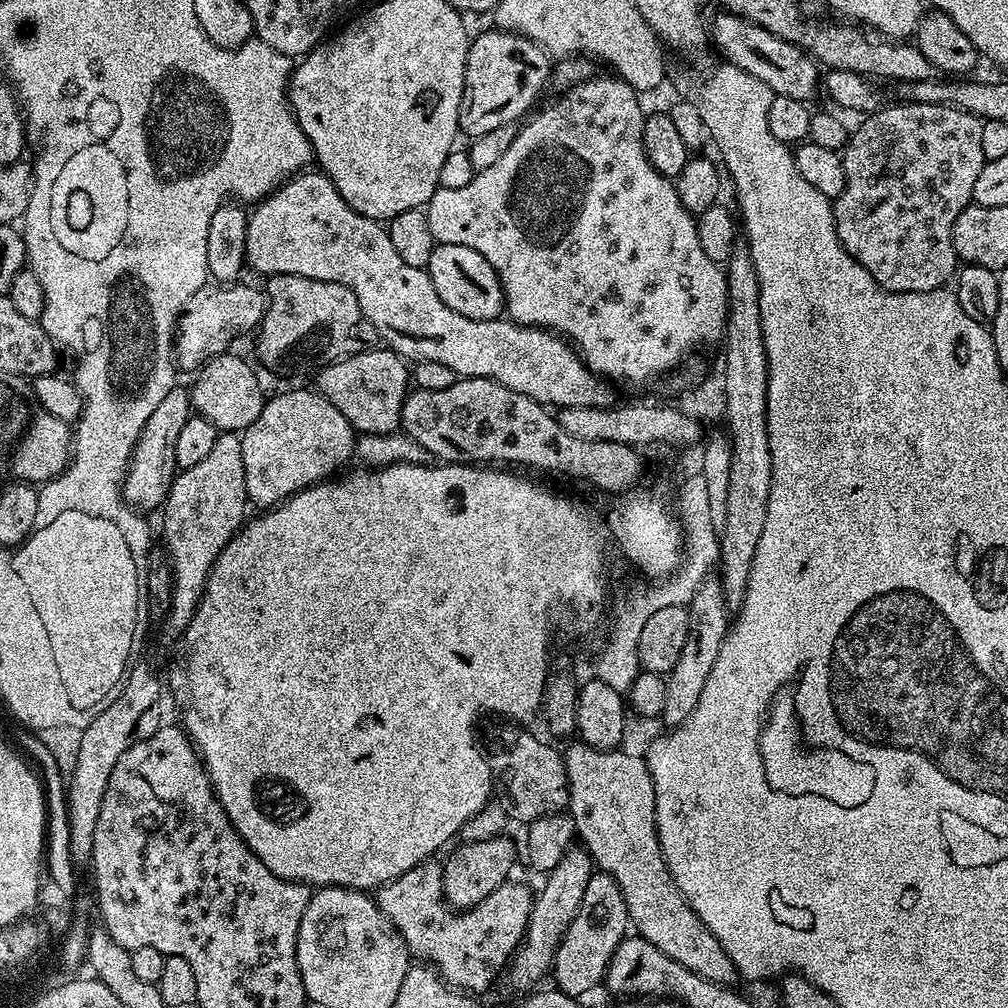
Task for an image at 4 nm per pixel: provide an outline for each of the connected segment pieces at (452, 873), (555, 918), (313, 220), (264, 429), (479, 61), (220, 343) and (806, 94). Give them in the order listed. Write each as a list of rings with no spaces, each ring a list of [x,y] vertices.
[[[508,834],[492,836],[484,841],[469,840],[460,843],[447,853],[448,861],[445,859],[442,864],[444,899],[453,909],[467,910],[473,908],[478,902],[482,902],[486,894],[494,894],[494,890],[498,890],[498,886],[502,886],[511,877],[508,875],[516,864],[518,844],[515,844]]]
[[[573,846],[566,850],[566,854],[562,854],[562,862],[558,862],[558,866],[554,866],[554,870],[543,877],[544,885],[540,892],[538,888],[538,895],[532,901],[532,913],[524,941],[516,949],[516,954],[506,969],[506,980],[508,976],[508,984],[516,994],[535,989],[539,985],[536,983],[544,975],[547,977],[551,973],[556,951],[571,920],[578,914],[582,896],[586,893],[587,883],[593,873],[592,855],[583,846]]]
[[[305,170],[285,180],[272,195],[264,197],[253,208],[256,209],[251,209],[248,217],[246,242],[250,268],[264,272],[265,277],[294,274],[346,286],[358,298],[365,321],[374,326],[377,337],[399,356],[412,362],[443,362],[456,372],[457,377],[477,376],[493,380],[518,394],[534,398],[539,404],[557,404],[556,408],[560,410],[568,407],[609,407],[613,403],[613,385],[595,372],[589,372],[580,353],[563,335],[547,328],[518,324],[511,318],[475,320],[450,310],[450,306],[438,298],[438,290],[434,290],[434,282],[430,282],[427,271],[402,262],[398,250],[394,250],[394,242],[390,242],[387,227],[381,221],[371,220],[354,211],[346,198],[338,194],[331,178],[323,172]]]
[[[311,391],[284,392],[273,400],[272,397],[265,399],[262,414],[258,414],[258,418],[250,427],[244,429],[240,436],[248,499],[253,505],[256,503],[260,510],[271,510],[303,488],[310,488],[314,484],[335,477],[341,471],[339,468],[348,459],[353,459],[358,439],[356,429],[344,417],[342,410],[338,410],[338,406],[331,404],[319,391]]]
[[[493,31],[482,33],[477,40],[475,37],[468,46],[468,65],[460,107],[460,132],[468,138],[490,134],[490,130],[498,130],[498,126],[516,124],[519,116],[527,117],[533,111],[532,103],[543,94],[544,83],[547,85],[550,80],[550,56],[540,44],[512,31]]]
[[[243,282],[227,286],[205,286],[193,294],[188,307],[180,313],[174,337],[174,359],[181,373],[203,369],[208,361],[225,355],[228,348],[243,332],[255,333],[268,309],[268,298],[263,291]]]
[[[720,10],[717,13],[710,20],[710,40],[713,45],[716,43],[717,50],[724,55],[721,57],[727,63],[738,66],[738,70],[746,70],[746,74],[754,74],[754,78],[762,78],[762,82],[766,82],[766,86],[770,86],[772,93],[777,96],[811,101],[816,87],[819,84],[821,87],[822,72],[816,60],[804,48],[732,12]]]

